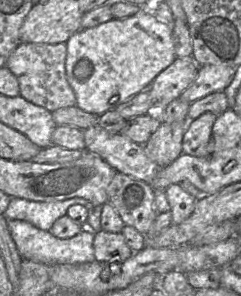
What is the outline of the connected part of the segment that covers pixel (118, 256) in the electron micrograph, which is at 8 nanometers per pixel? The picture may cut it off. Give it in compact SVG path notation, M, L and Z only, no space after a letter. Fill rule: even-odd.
M95 232L93 247L95 260L99 262L123 262L135 253L121 232Z

